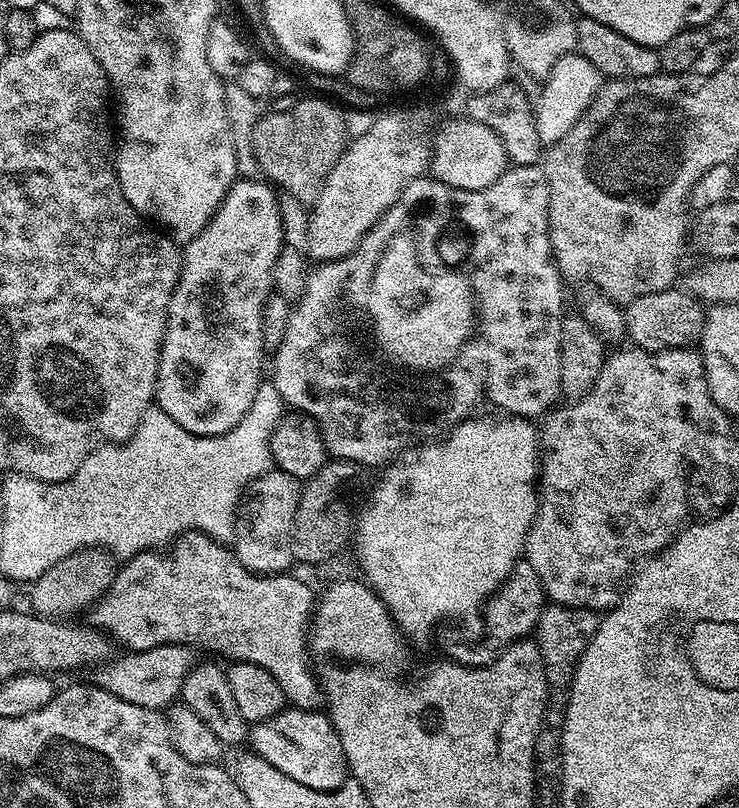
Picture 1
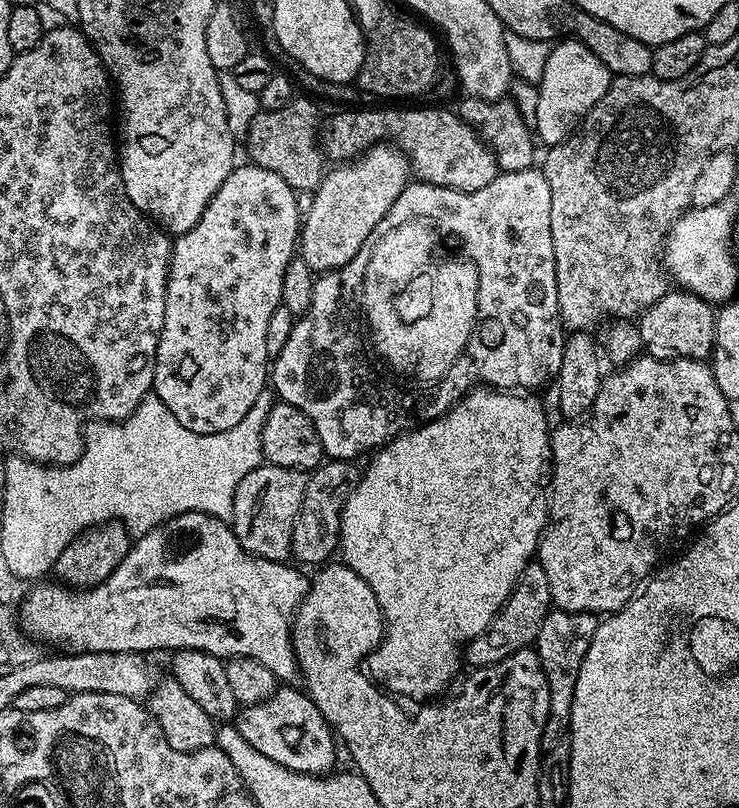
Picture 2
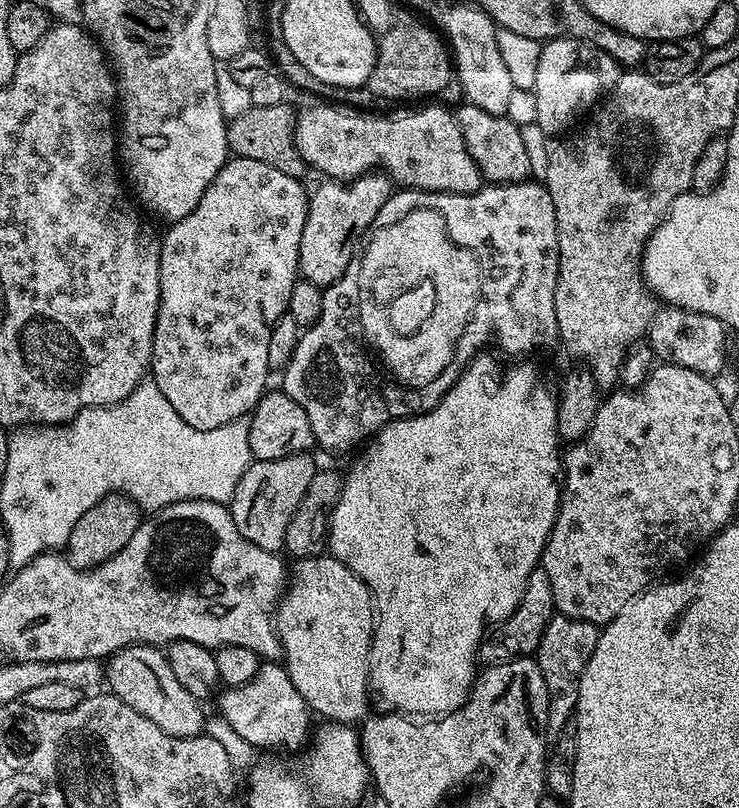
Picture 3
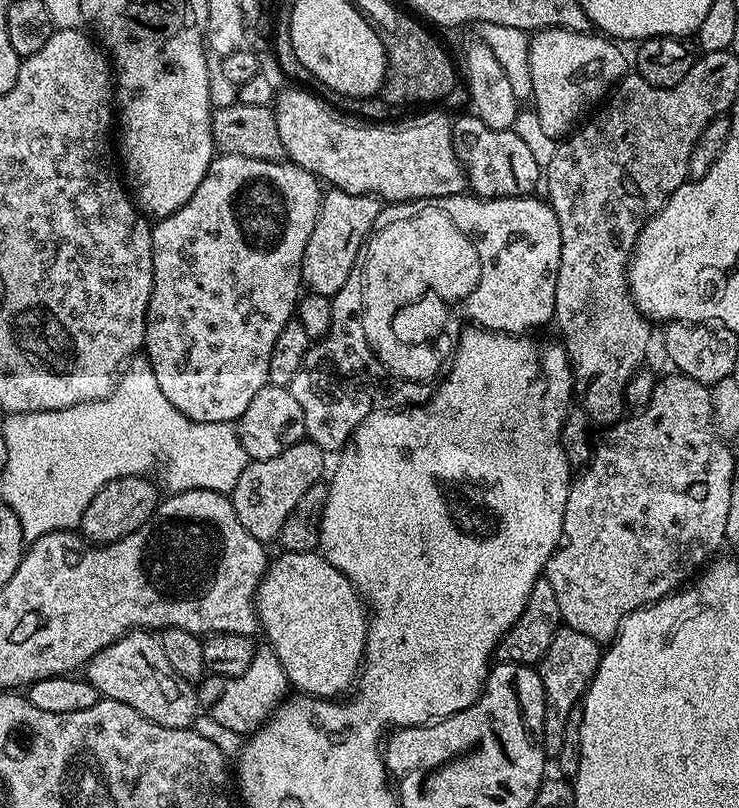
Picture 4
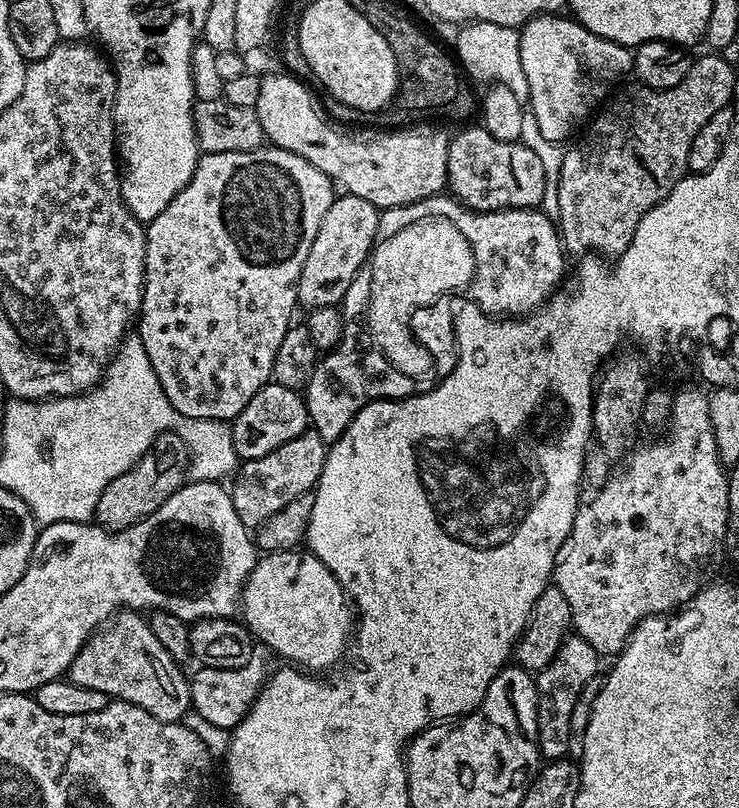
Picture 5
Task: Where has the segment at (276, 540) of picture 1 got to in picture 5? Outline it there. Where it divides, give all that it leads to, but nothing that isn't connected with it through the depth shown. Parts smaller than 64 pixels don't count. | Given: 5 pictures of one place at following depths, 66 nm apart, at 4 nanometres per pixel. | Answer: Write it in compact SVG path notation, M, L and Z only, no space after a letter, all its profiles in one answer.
M309 430L298 434L298 438L290 438L290 442L278 446L278 450L262 454L262 458L243 461L231 481L233 484L230 484L234 510L238 510L238 518L242 518L249 530L255 530L271 516L278 514L278 510L290 506L294 498L312 492L320 481L328 449L326 441L314 430Z

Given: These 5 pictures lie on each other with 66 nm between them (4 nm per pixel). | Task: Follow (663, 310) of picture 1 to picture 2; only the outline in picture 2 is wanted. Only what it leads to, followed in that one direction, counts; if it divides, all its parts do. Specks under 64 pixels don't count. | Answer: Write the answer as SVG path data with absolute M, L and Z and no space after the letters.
M670 290L638 317L641 342L656 360L703 360L712 355L716 312L713 305L691 292Z

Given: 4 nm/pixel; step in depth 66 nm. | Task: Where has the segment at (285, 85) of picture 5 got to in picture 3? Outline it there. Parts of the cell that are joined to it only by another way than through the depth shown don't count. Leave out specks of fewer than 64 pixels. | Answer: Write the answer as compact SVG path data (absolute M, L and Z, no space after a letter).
M331 102L316 103L318 104L313 108L306 109L304 113L301 111L296 117L296 145L305 165L309 169L317 168L329 181L347 182L356 180L359 176L367 176L373 170L383 170L390 177L393 185L401 189L415 190L420 194L457 192L460 196L468 196L471 192L480 191L485 183L480 167L474 158L470 158L470 150L466 150L466 142L462 138L462 130L458 126L455 115L439 103L408 106L405 107L408 108L405 112L396 112L393 116L381 114L376 110L364 111L337 106Z

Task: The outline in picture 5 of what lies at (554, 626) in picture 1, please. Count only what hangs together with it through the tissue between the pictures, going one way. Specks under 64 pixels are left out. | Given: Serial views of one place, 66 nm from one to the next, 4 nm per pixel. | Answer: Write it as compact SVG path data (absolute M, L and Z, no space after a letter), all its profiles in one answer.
M575 634L565 636L558 654L541 672L535 673L536 693L538 694L538 736L536 745L540 747L541 757L545 761L555 761L568 756L567 742L570 737L570 714L574 711L574 702L586 686L586 682L597 679L602 658L586 642L586 638Z

